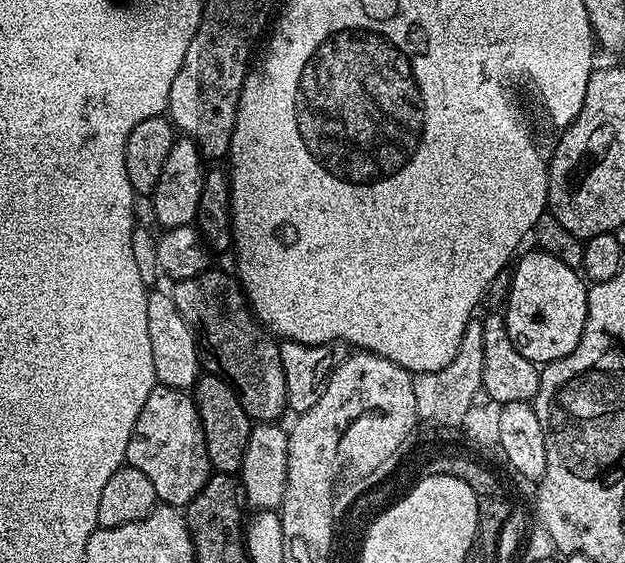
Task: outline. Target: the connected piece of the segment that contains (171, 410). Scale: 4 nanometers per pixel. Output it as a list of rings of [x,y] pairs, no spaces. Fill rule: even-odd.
[[[155,386],[150,396],[146,396],[142,412],[138,412],[124,456],[127,465],[138,468],[154,484],[154,492],[163,505],[187,507],[213,473],[193,395],[169,386]]]

